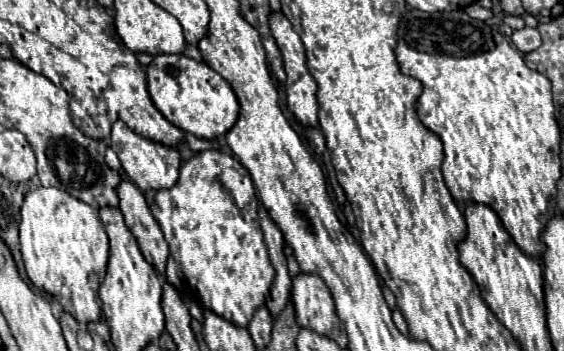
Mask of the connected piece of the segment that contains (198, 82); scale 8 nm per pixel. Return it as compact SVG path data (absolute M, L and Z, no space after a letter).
M157 54L153 56L151 64L147 66L147 88L151 94L153 104L157 106L157 110L177 128L181 128L183 132L189 132L197 138L205 138L205 140L215 140L217 136L227 134L233 128L233 122L237 122L239 118L239 102L237 96L233 94L231 86L205 62L197 62L185 54Z

